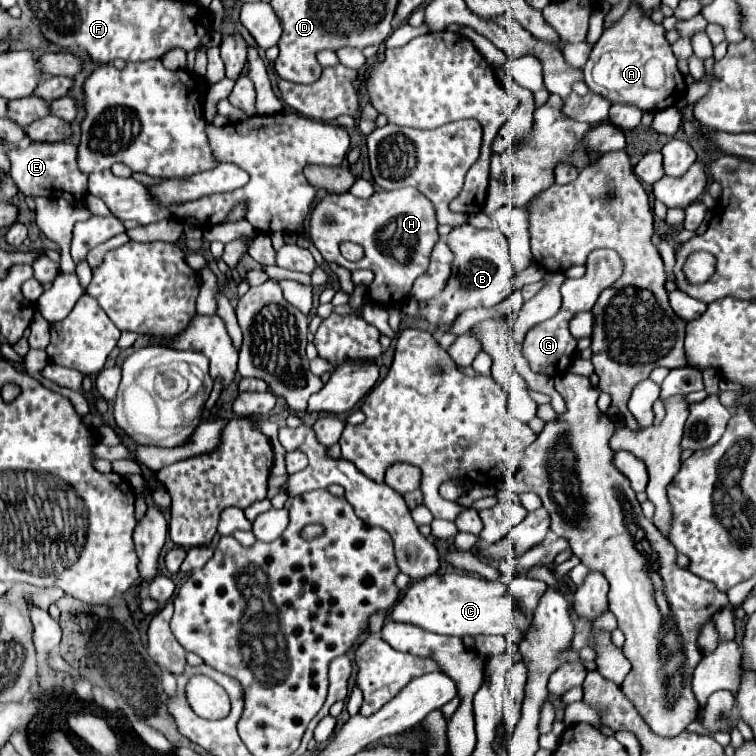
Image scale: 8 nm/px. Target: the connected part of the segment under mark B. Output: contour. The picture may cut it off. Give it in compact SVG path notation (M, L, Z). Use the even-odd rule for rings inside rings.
M461 224L449 232L447 244L455 256L453 258L455 274L449 278L447 288L439 296L427 300L427 308L419 308L417 300L409 300L407 308L403 308L403 312L407 316L421 316L431 324L451 324L455 320L455 316L461 314L463 310L477 308L479 304L485 308L491 308L491 306L503 302L505 298L509 298L515 290L523 288L525 284L539 282L545 274L545 270L539 264L531 264L523 272L509 274L509 268L511 268L509 244L507 244L507 238L503 236L503 232L499 232L495 228L481 230L471 224Z

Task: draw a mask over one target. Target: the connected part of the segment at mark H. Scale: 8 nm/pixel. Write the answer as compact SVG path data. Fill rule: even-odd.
M399 188L399 190L379 190L375 192L369 200L361 200L355 198L353 194L327 194L323 198L317 200L317 204L311 210L309 216L309 236L313 240L313 244L317 246L317 250L321 252L321 256L331 264L339 264L347 270L357 270L357 268L369 268L373 270L375 278L367 288L367 300L371 304L379 304L381 308L403 308L411 296L411 288L413 282L423 276L427 272L429 266L429 254L431 248L435 246L435 242L439 240L437 234L437 220L435 220L435 212L431 208L431 202L415 188ZM325 216L333 216L335 222L333 224L323 224ZM341 242L355 242L359 246L363 246L365 256L359 262L349 262L341 256L339 252L339 244Z

